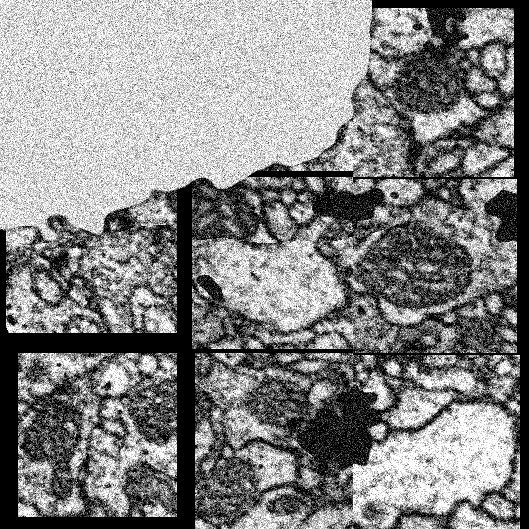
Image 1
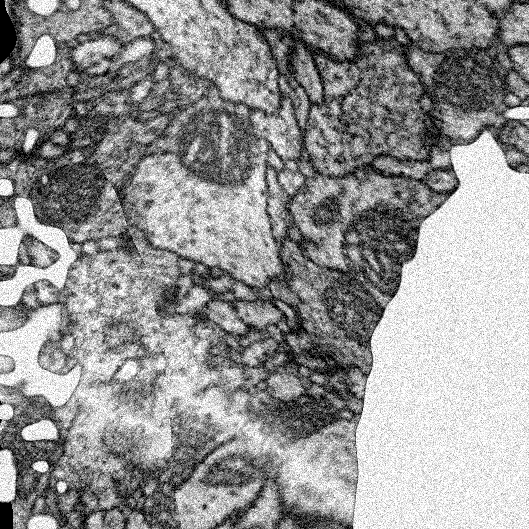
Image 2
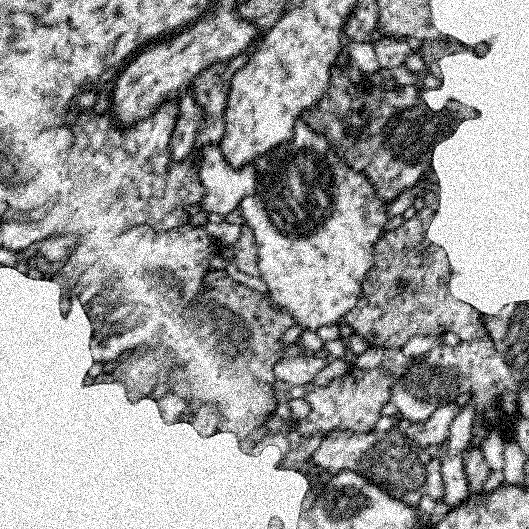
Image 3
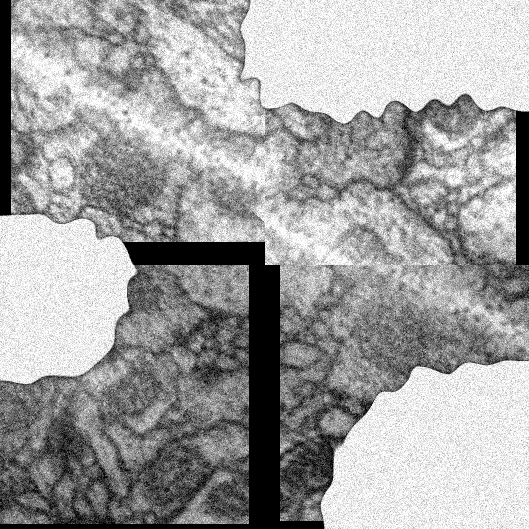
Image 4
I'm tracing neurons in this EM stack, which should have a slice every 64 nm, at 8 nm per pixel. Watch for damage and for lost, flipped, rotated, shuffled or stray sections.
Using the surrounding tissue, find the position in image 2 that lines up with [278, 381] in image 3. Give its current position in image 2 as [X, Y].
[275, 324]

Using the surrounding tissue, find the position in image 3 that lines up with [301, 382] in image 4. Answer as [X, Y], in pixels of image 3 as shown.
[301, 399]

